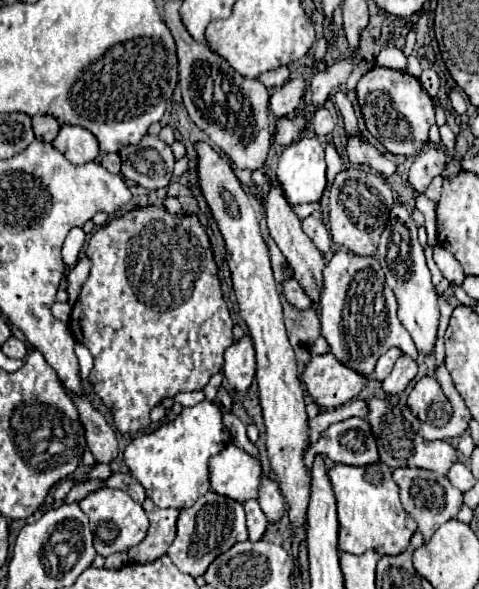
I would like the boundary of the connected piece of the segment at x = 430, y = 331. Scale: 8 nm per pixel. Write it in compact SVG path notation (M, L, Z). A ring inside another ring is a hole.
M396 202L390 210L386 230L382 232L382 238L378 244L376 260L384 268L386 284L394 290L394 294L398 298L398 318L400 318L402 326L410 332L410 336L412 336L412 340L420 352L424 352L424 354L432 352L434 342L436 342L438 316L440 316L438 296L436 296L434 284L430 280L430 270L426 266L424 250L418 242L418 232L416 232L416 224L412 220L412 214L400 202Z

